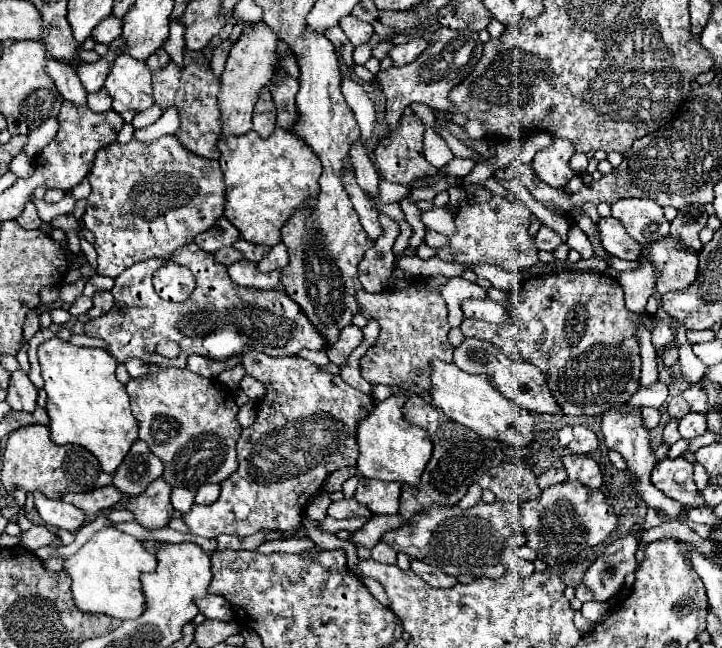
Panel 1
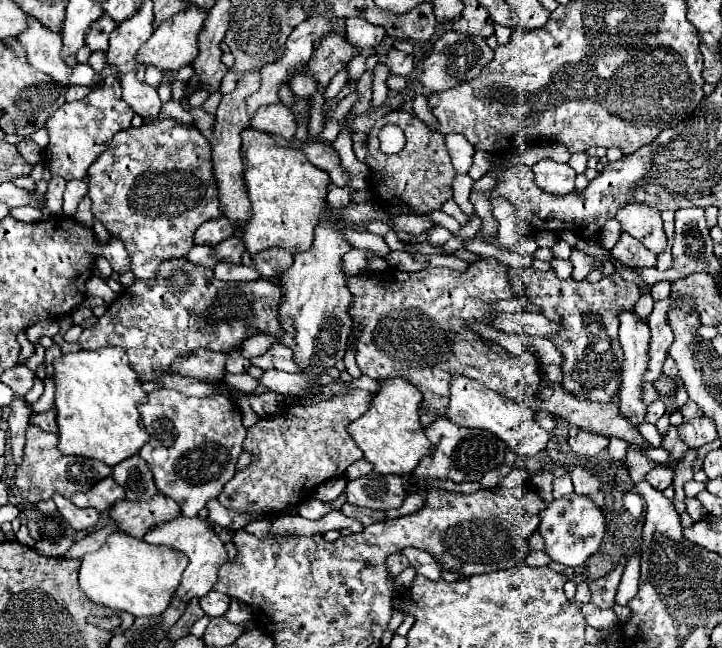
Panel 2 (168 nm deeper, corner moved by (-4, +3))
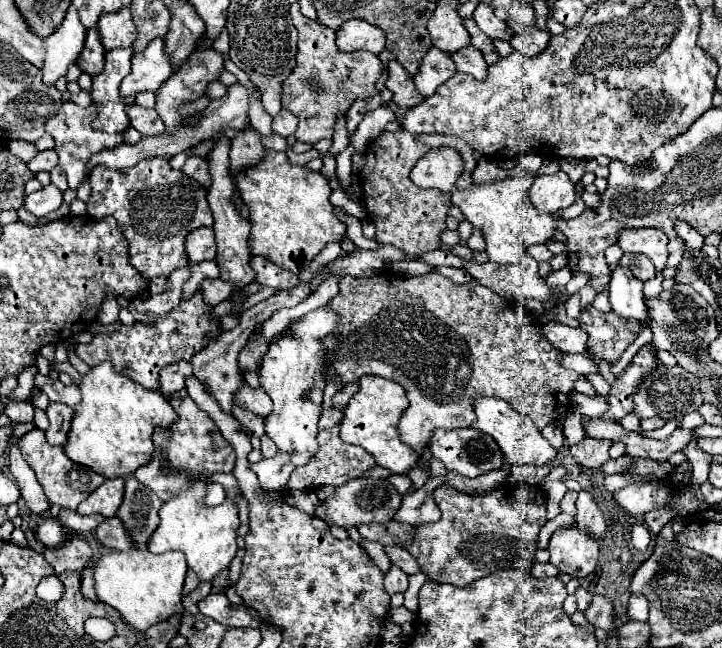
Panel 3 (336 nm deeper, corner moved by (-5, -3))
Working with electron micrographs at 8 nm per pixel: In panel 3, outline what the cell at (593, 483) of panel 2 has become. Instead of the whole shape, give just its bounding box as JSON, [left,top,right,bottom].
[577,490,607,540]

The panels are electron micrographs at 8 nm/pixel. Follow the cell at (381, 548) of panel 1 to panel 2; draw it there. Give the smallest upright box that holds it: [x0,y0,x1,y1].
[386,554,408,576]

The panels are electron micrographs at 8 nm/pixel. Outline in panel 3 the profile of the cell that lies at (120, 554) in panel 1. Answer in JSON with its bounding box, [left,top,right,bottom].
[93,550,187,632]

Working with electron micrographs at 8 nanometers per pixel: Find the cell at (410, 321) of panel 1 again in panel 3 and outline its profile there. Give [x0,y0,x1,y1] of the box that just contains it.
[321,272,579,468]

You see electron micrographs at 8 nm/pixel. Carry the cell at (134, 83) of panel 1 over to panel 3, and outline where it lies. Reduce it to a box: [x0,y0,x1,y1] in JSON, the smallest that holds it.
[125,104,165,136]

